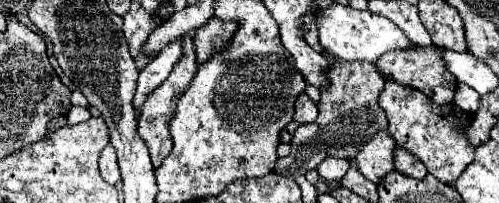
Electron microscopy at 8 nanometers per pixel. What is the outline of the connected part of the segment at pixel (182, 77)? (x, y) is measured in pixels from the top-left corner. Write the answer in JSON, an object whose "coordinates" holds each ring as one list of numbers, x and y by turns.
{"coordinates":[[185,36,183,38,183,58,175,64,171,76,167,76,167,80,157,86,145,100,145,104,139,108,139,136,141,140,147,144,149,148,149,154,151,154,151,162,155,168,161,166,161,162,169,156,171,148,173,148,173,142,171,142,171,134,169,134,169,124,171,124,171,118,175,116,175,108,177,108,177,100,179,96,185,94,185,88,189,88,193,76,197,72,197,60,195,60,195,46,193,46,193,40,191,36]]}

